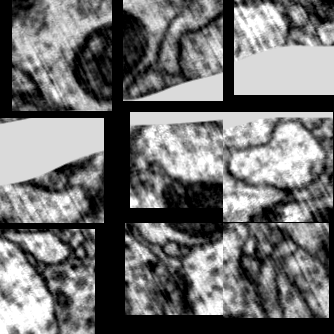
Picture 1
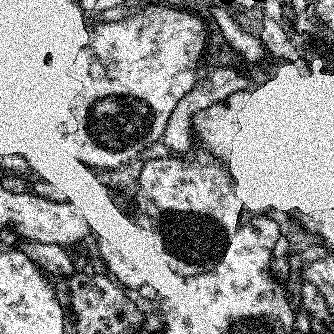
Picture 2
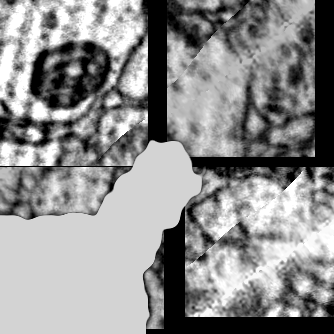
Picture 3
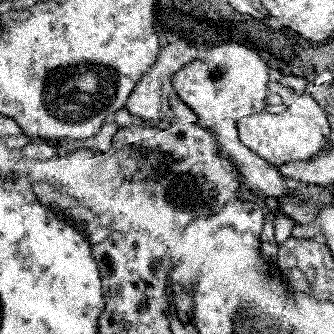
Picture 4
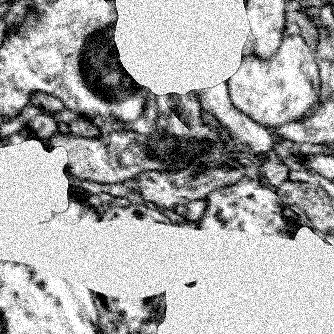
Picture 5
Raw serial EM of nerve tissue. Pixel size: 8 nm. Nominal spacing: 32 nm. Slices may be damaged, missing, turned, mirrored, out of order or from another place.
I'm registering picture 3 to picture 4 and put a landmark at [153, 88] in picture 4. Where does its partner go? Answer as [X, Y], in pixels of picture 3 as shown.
[141, 70]

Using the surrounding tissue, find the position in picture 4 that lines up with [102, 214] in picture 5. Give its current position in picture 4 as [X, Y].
[99, 244]

